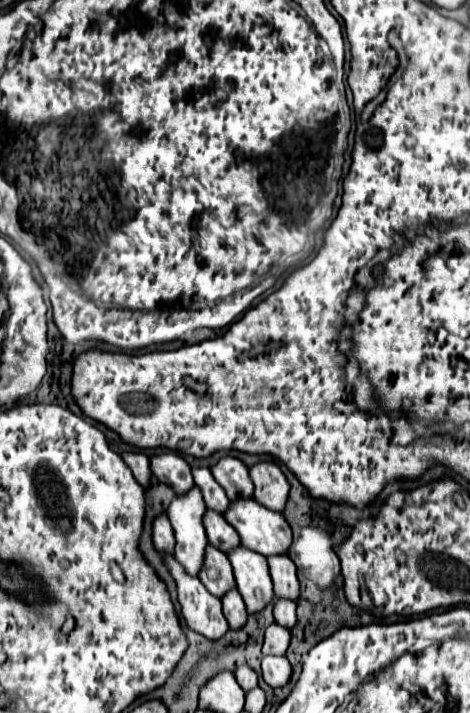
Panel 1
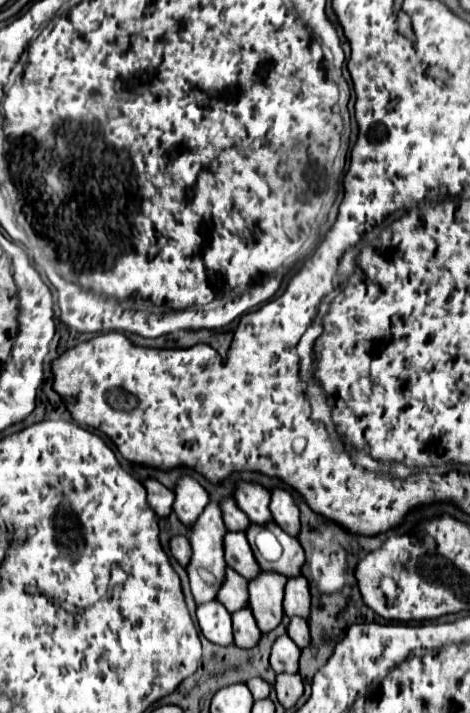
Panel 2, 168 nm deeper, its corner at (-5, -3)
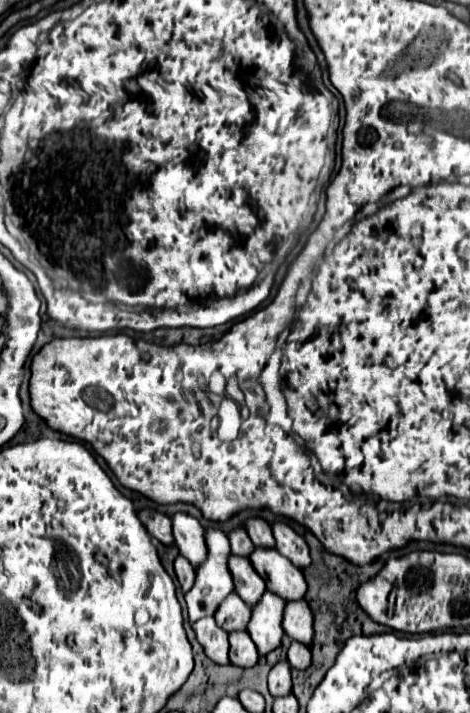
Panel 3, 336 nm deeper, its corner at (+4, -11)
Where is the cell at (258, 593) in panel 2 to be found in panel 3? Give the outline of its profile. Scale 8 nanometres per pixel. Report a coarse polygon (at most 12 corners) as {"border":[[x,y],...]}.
{"border":[[274,592],[252,606],[248,634],[260,654],[280,646],[284,600]]}

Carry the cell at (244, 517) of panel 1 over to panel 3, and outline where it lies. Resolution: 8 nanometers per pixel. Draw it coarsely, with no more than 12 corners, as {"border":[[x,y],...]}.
{"border":[[254,548],[254,570],[284,600],[300,600],[306,580],[276,548]]}

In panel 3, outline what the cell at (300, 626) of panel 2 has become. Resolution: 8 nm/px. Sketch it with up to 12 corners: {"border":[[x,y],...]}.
{"border":[[292,640],[288,662],[292,668],[310,666],[310,648]]}

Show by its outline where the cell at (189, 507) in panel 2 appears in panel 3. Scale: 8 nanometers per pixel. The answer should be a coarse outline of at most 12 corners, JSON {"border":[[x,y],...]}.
{"border":[[190,514],[172,516],[180,554],[192,566],[206,558],[204,528]]}

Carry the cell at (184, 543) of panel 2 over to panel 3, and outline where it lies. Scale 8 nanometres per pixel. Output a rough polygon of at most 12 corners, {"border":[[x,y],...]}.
{"border":[[176,556],[174,572],[182,590],[188,592],[196,578],[194,566]]}

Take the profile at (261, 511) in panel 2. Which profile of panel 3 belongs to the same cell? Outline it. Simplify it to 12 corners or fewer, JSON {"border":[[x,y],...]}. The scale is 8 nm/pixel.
{"border":[[258,516],[246,520],[254,546],[274,546],[272,530]]}

